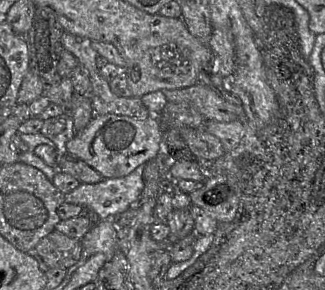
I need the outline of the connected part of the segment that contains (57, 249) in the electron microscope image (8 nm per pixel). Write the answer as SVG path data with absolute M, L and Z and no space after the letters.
M54 230L39 241L34 251L46 267L68 269L81 258L82 243Z

